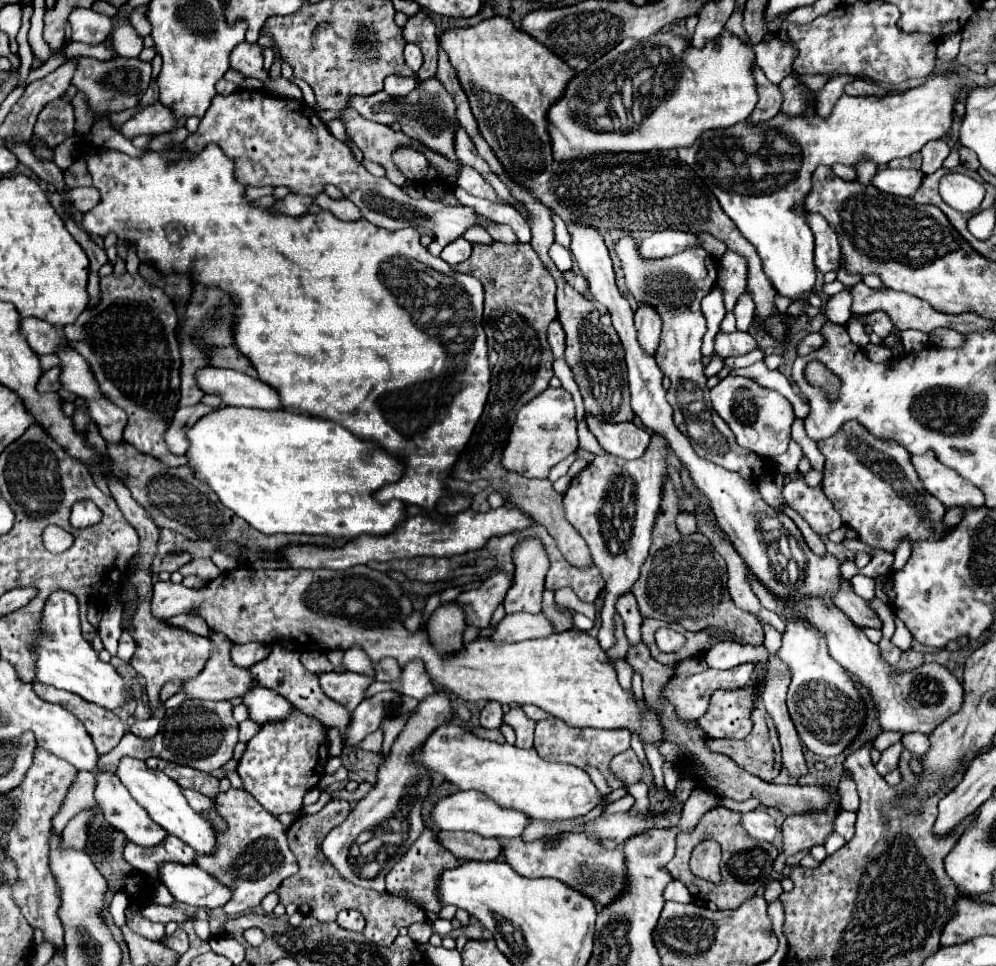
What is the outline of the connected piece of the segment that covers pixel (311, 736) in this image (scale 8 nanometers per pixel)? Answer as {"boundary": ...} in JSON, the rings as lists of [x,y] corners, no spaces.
{"boundary":[[[294,710],[294,714],[284,722],[264,724],[264,728],[248,742],[236,770],[244,780],[246,792],[250,792],[272,816],[280,816],[302,808],[304,794],[320,782],[326,762],[326,726],[316,718]]]}

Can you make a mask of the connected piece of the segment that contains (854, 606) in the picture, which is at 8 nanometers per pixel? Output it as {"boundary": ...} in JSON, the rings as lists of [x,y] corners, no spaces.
{"boundary":[[[840,578],[840,588],[834,594],[834,604],[850,616],[850,620],[860,628],[882,628],[882,620],[878,614],[870,608],[866,600],[862,600],[858,594],[854,594],[852,584],[844,578]]]}

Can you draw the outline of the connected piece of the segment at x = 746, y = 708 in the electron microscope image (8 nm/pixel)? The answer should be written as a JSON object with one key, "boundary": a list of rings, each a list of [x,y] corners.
{"boundary":[[[756,664],[752,680],[742,690],[717,690],[712,695],[710,710],[698,720],[710,738],[746,738],[752,730],[750,714],[758,694],[766,684],[766,666]]]}

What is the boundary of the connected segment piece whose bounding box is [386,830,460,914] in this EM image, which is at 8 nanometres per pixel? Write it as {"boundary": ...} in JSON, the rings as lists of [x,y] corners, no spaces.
{"boundary":[[[424,830],[422,836],[408,848],[408,852],[400,858],[400,862],[388,872],[386,876],[386,890],[396,894],[406,894],[408,898],[418,900],[426,912],[438,914],[442,910],[442,904],[438,902],[438,878],[442,876],[442,870],[456,868],[458,858],[450,854],[440,842],[436,840],[436,834],[432,830]]]}

